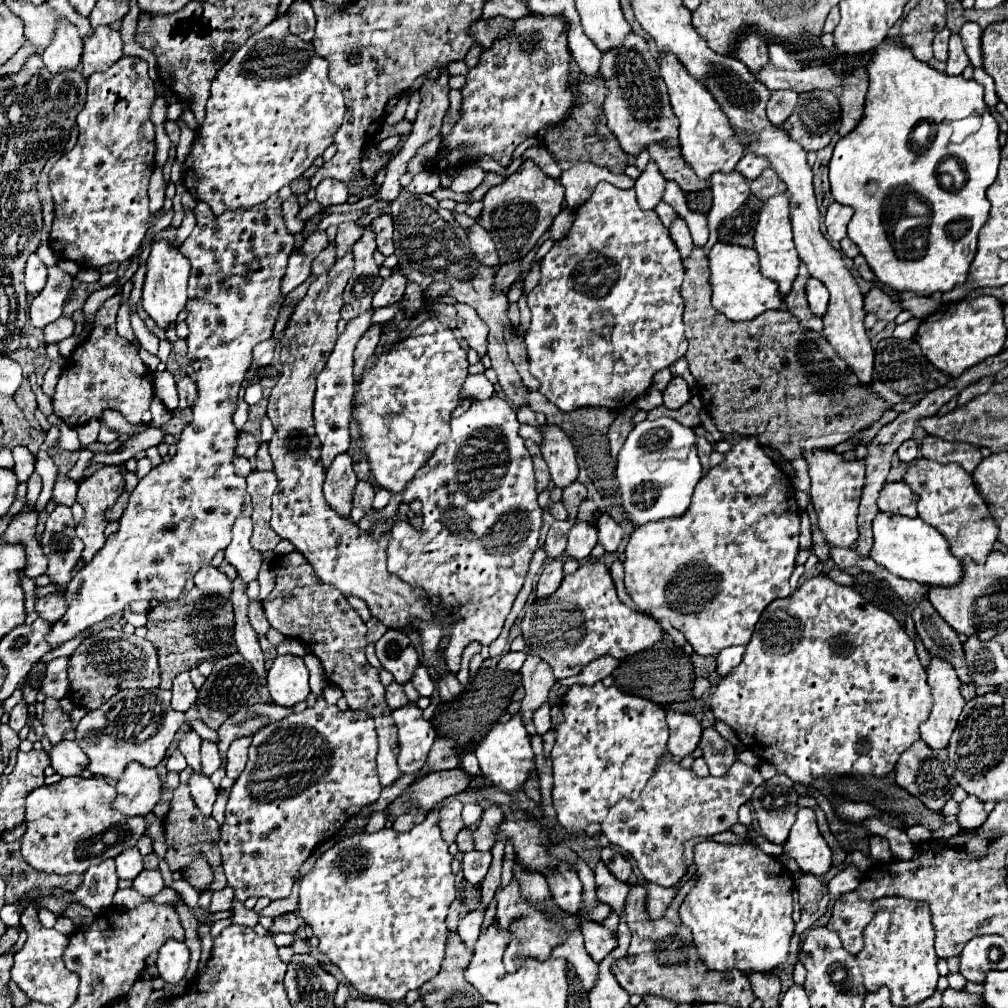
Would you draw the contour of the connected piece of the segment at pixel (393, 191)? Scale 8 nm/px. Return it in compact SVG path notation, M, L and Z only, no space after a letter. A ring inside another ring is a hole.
M443 68L441 76L439 76L437 80L425 80L425 82L423 82L423 86L421 86L421 98L423 98L423 100L421 100L421 108L419 108L417 118L415 118L415 124L413 124L413 132L407 136L407 142L403 144L403 148L401 148L401 150L393 156L393 160L387 164L385 180L383 180L381 188L377 190L377 194L373 196L377 202L391 202L391 200L397 198L397 194L399 194L399 190L401 190L399 178L407 172L411 158L417 154L417 150L419 150L421 146L425 146L429 140L433 140L433 138L439 134L441 124L443 124L443 118L445 118L445 114L447 114L447 110L449 110L449 100L447 100L449 86L447 86L447 80L449 80L449 74L447 74L447 70Z

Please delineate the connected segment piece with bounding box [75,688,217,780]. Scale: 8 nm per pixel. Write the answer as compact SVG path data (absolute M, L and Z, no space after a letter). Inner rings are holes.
M155 688L155 690L147 690L141 696L143 706L131 706L129 692L119 690L101 708L87 712L81 718L79 726L75 728L75 742L79 744L79 748L83 748L83 752L89 758L87 770L91 774L103 774L105 778L117 780L123 774L125 766L133 760L141 762L147 768L153 768L163 760L169 744L175 738L175 732L185 724L195 728L195 732L203 740L207 738L211 742L217 742L217 732L215 730L207 728L201 720L199 722L187 722L183 712L175 712L171 708L169 700L171 700L169 690Z

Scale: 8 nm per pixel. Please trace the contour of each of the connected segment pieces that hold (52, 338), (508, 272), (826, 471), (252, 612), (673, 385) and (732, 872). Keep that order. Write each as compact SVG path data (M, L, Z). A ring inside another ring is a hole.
M59 318L51 324L47 324L47 328L43 328L43 338L45 338L45 344L57 344L61 342L63 338L69 338L73 334L73 320L71 318Z
M519 262L503 264L503 268L501 268L501 270L497 272L497 276L495 276L493 288L495 288L495 290L503 290L503 292L505 292L505 290L515 282L517 274L519 274Z
M809 450L805 452L811 476L811 502L817 514L817 526L829 546L851 548L857 542L857 508L861 490L865 484L865 464L861 460L847 462L831 450Z
M249 600L249 622L257 634L265 634L269 628L269 622L265 618L261 602L257 602L257 600Z
M679 376L673 378L673 380L669 382L669 386L665 388L665 392L663 392L663 402L665 402L665 406L671 408L671 410L679 410L683 404L689 402L689 398L691 398L689 386L687 386L687 382L685 382L683 378L679 378Z
M707 838L695 844L693 864L695 864L697 880L679 908L679 918L681 918L681 924L691 928L693 942L703 964L707 964L707 968L715 972L737 968L743 974L751 974L751 972L771 972L775 970L777 964L785 962L795 924L791 920L793 874L785 870L783 862L775 856L765 854L759 846L751 842L721 844Z

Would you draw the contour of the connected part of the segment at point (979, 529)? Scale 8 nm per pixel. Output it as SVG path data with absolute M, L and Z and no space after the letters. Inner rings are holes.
M919 458L915 464L907 466L903 482L907 482L907 486L919 496L919 518L937 528L949 540L951 552L959 560L969 556L975 562L985 562L987 554L993 550L993 542L997 540L997 526L983 496L973 484L971 474L959 468L959 464L939 464L927 458Z

